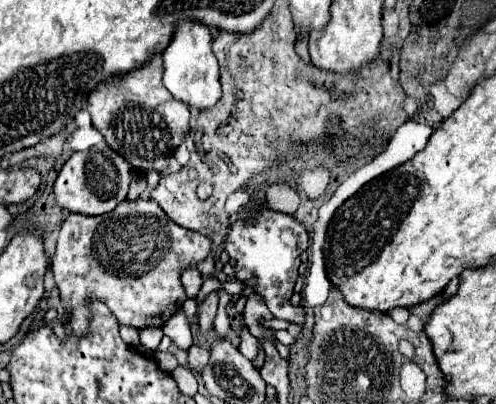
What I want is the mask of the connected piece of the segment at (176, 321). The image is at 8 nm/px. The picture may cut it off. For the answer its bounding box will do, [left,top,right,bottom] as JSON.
[163,308,193,350]

